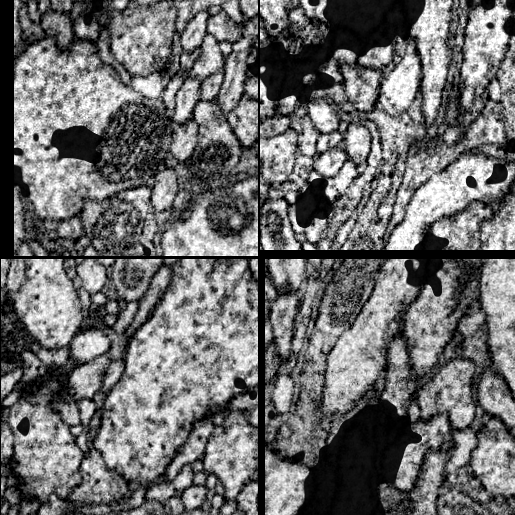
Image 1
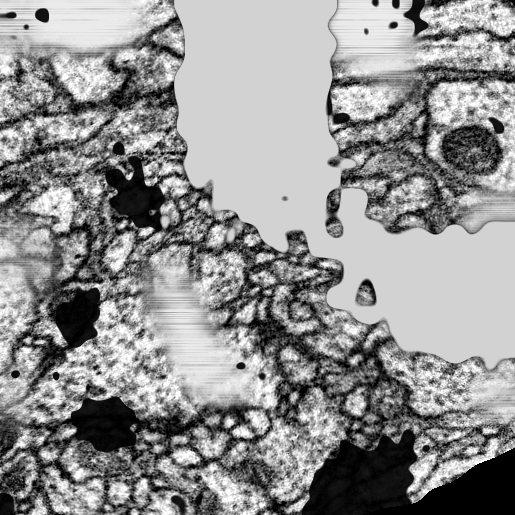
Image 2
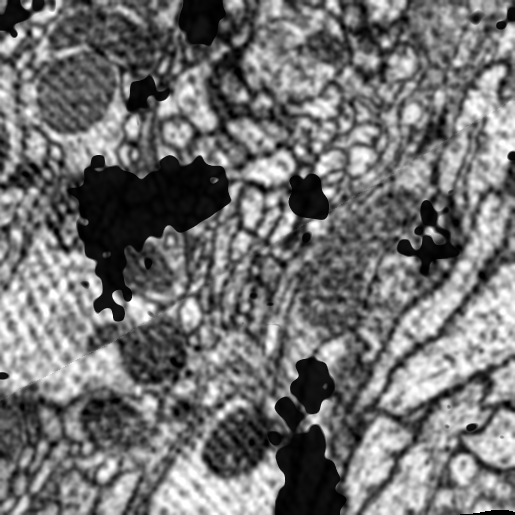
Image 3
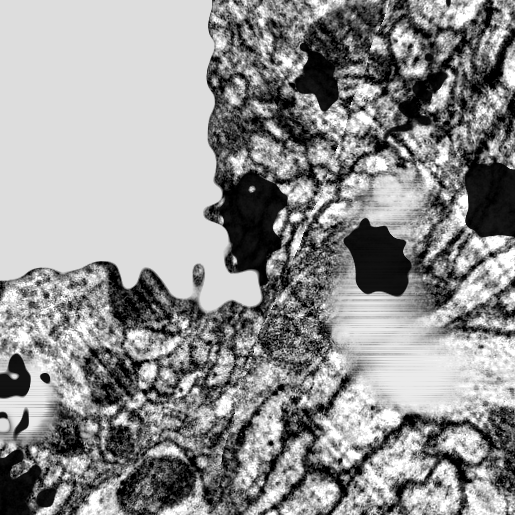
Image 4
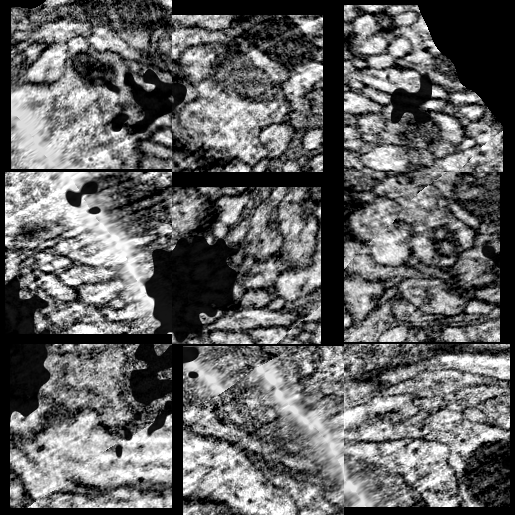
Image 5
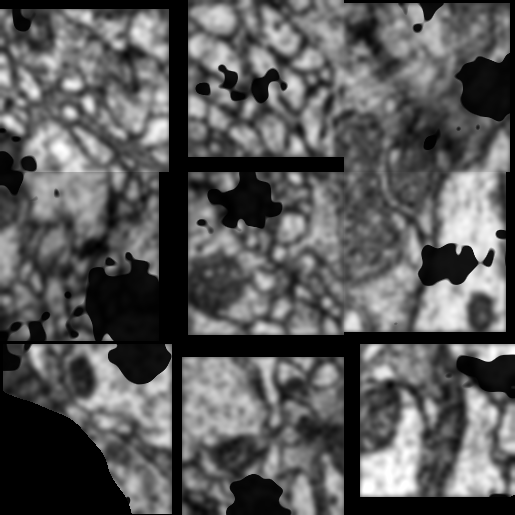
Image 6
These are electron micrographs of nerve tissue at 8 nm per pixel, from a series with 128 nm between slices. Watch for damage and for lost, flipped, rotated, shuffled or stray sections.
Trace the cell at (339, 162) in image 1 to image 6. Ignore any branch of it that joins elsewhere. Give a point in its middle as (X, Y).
(294, 90)

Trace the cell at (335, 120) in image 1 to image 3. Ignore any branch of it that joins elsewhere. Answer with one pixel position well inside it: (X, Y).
(326, 107)

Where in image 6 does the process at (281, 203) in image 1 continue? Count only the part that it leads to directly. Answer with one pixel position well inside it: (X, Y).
(213, 54)

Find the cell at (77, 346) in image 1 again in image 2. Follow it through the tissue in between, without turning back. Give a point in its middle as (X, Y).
(185, 456)

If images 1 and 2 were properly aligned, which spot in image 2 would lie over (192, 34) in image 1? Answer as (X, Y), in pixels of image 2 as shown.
(325, 266)

